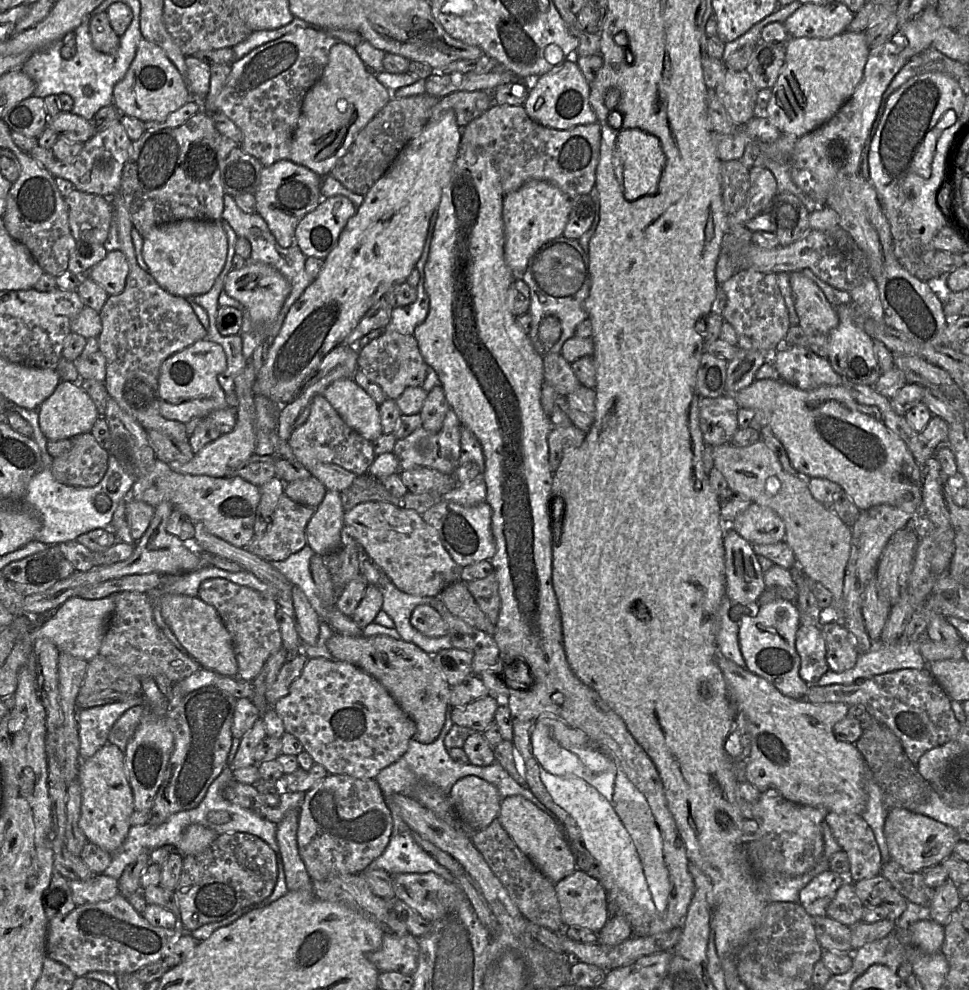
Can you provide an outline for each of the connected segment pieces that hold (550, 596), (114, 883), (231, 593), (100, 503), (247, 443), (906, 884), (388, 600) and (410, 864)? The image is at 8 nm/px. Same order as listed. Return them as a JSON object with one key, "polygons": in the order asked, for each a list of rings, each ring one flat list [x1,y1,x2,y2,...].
{"polygons":[[[460,146,450,179,442,191,429,255,424,266,424,286,429,297,429,312,424,322,415,328,413,336,425,363,436,372,450,409,457,415,462,427,473,432,483,449,484,469,481,476,487,487,485,501,492,509,491,529,496,544,496,552,491,559,491,564,492,572,495,573,498,581,501,601,495,632,492,636,499,647,501,668,507,664,507,667,511,668,512,677,529,680,529,685,527,682,523,682,523,688,507,693,501,702,506,704,510,710,513,726,512,743,525,768,525,785,563,824,569,846,572,845,581,853,586,850,596,861,600,873,599,881,606,891,608,903,610,902,613,909,626,918,632,927,633,934,634,932,638,936,661,934,675,927,681,927,687,914,694,893,694,881,689,872,690,861,675,819,668,807,664,786,655,764,631,735,621,717,600,698,596,691,575,676,565,655,561,614,552,583,553,547,558,544,558,539,561,537,559,531,563,514,561,496,554,496,552,492,554,472,549,464,548,435,554,424,541,404,544,385,543,357,518,324,517,316,512,312,509,303,509,291,515,276,508,267,504,254,505,232,502,218,504,195,499,174,485,150,481,147,468,147,467,151,461,153]],[[99,874,87,881,71,881,69,886,76,906,108,901,119,893,118,880]],[[210,579,202,583,197,597,215,608,227,628,238,664,239,679,252,682,269,657,283,647,277,620,278,604,274,597,226,579]],[[15,406,14,411,18,412,32,426,33,435,31,438,39,447,44,466,28,482,22,501,22,509,37,515,42,524,34,540,47,545,54,545,76,541,80,535,96,529,109,529,118,506,129,496,132,499,135,479,122,469,115,457,110,455,107,472,97,485,73,487,58,482,51,473,53,458,47,451,48,440,40,428,39,409,31,410]],[[246,360,246,367,234,380,234,390,238,399,236,405,237,423,235,428,227,434,223,434,213,442,207,444,194,457,185,464,171,463,170,468,180,474,187,475,206,475,210,477,231,476,240,464,254,455,256,446,255,435,255,406,253,384,256,377,256,371,251,360]],[[893,859,883,863,880,875,909,902,930,907,934,889,928,887,920,872,909,873]],[[362,556,359,566,360,573,364,575,367,583,376,586,381,592,382,610,393,620,401,640,415,644,429,655,453,648,448,635,428,637,417,631,410,623,411,614,418,605,429,605,437,611,436,597,416,597,398,590,390,579,366,557]],[[392,803,389,809,393,822,389,843,367,868,384,870,389,874,434,872,455,882,456,878,416,843,413,831,402,819,398,807]]]}

